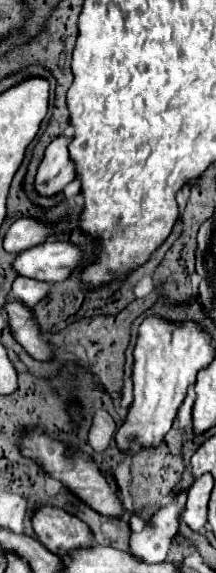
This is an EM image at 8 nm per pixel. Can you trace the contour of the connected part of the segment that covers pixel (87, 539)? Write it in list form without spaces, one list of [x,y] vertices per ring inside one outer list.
[[[42,505],[34,511],[32,527],[40,543],[58,557],[78,547],[90,547],[94,539],[84,521],[52,505]]]

